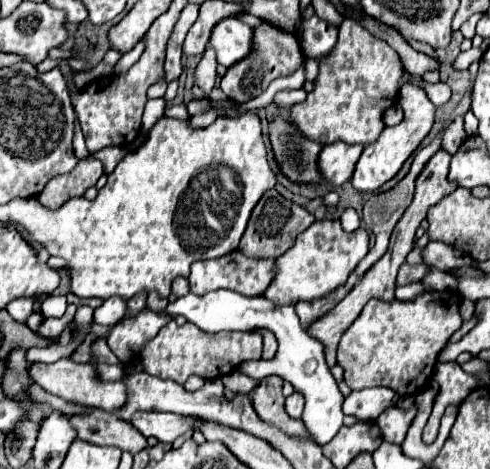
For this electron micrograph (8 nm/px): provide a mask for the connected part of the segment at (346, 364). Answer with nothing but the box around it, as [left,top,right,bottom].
[338,290,462,396]

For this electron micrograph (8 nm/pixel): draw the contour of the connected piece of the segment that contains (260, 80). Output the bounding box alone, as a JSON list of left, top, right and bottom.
[220,22,304,102]

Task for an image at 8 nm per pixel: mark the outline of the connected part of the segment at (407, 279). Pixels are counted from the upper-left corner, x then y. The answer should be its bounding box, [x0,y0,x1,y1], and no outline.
[396,262,430,286]

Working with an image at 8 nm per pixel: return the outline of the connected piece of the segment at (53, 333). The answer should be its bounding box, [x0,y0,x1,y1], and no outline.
[38,304,76,338]

